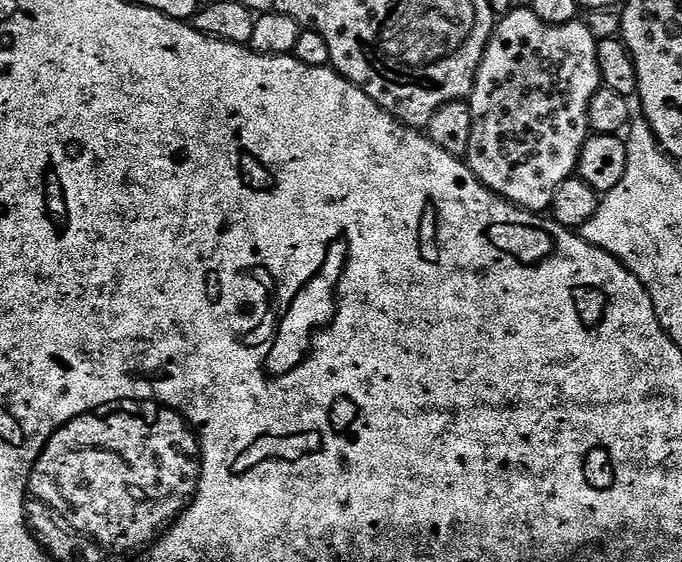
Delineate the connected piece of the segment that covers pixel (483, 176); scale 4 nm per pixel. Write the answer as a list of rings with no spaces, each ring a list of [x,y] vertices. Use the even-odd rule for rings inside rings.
[[[517,6],[495,21],[492,37],[488,40],[480,69],[476,72],[476,81],[470,97],[472,129],[470,130],[470,146],[466,157],[467,166],[495,196],[509,200],[511,204],[516,204],[525,212],[544,214],[551,209],[554,202],[554,189],[562,182],[566,182],[566,178],[576,172],[576,163],[582,152],[582,146],[590,135],[588,126],[590,98],[594,98],[594,94],[602,86],[600,67],[598,66],[598,46],[596,45],[598,36],[597,33],[592,33],[586,25],[580,23],[579,19],[574,19],[568,24],[547,24],[542,22],[542,18],[538,18],[538,14],[534,14],[531,8]]]

